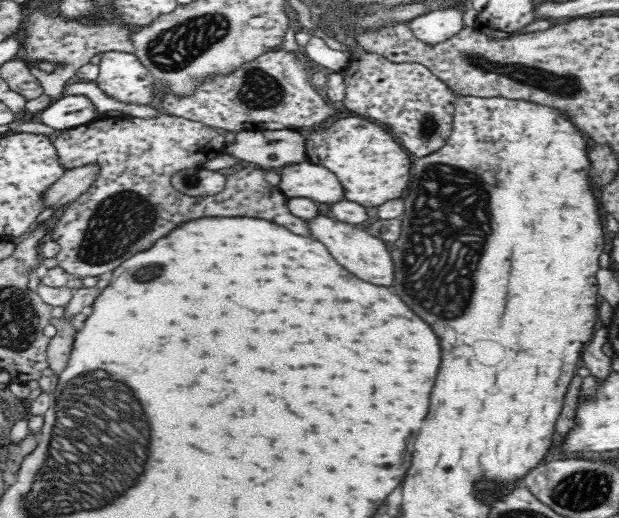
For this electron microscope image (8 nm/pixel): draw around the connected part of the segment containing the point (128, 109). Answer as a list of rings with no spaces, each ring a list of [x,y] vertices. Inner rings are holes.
[[[75,79],[75,83],[66,85],[61,97],[68,97],[68,95],[86,95],[96,108],[96,113],[100,116],[107,114],[119,114],[122,116],[142,117],[149,119],[160,116],[157,109],[149,105],[134,105],[134,103],[122,103],[120,100],[113,99],[104,94],[104,91],[98,87],[95,82],[84,82]]]

